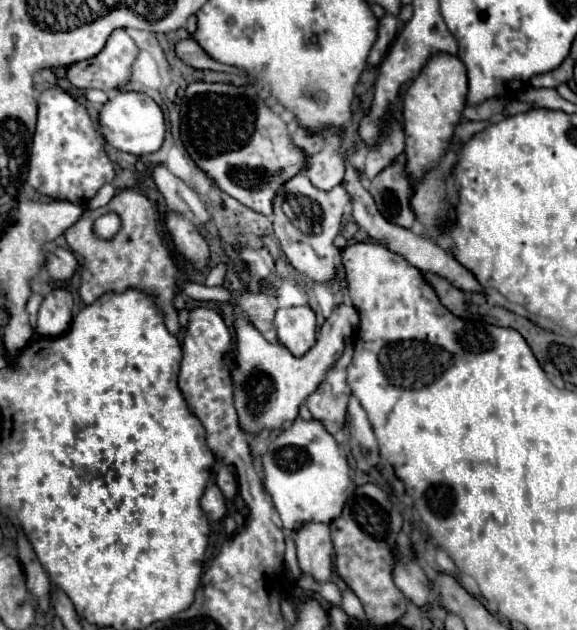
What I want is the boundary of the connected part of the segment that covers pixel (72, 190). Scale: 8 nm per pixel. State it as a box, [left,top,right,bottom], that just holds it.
[26,87,114,205]

